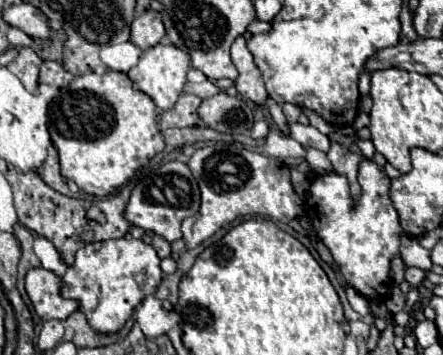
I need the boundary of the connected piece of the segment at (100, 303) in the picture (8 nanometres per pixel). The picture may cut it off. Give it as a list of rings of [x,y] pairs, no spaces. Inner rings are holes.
[[[131,236],[91,242],[77,252],[75,262],[61,278],[61,294],[79,302],[79,308],[85,312],[93,330],[111,334],[123,328],[123,324],[131,318],[133,308],[145,296],[155,294],[163,278],[159,262],[161,260],[151,244],[145,244],[143,240],[135,240]]]

